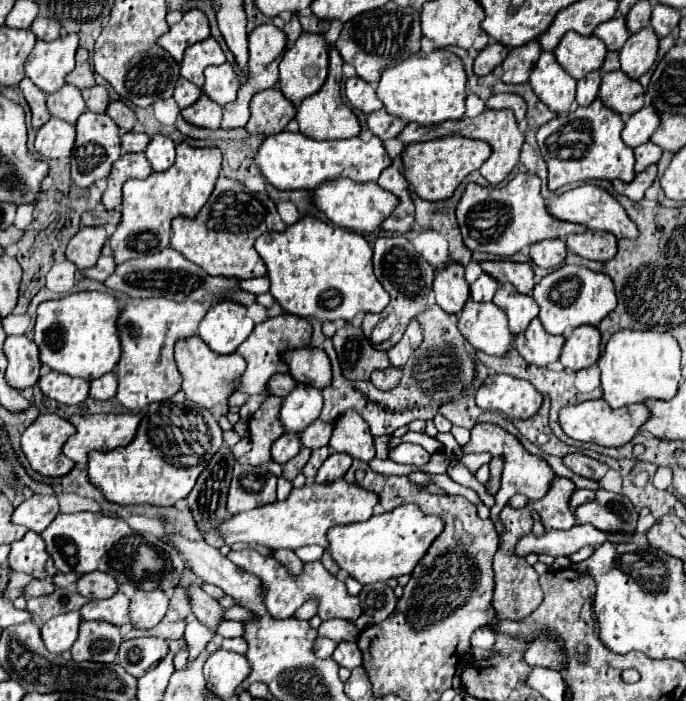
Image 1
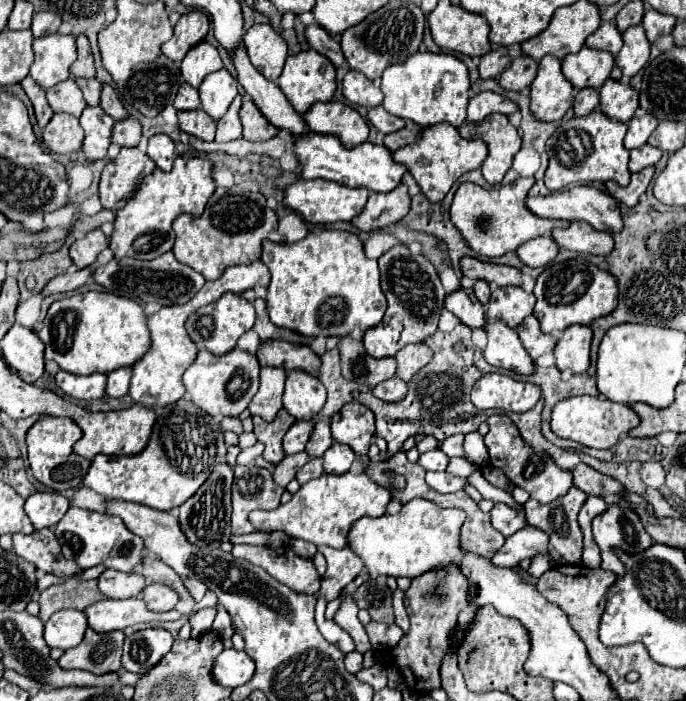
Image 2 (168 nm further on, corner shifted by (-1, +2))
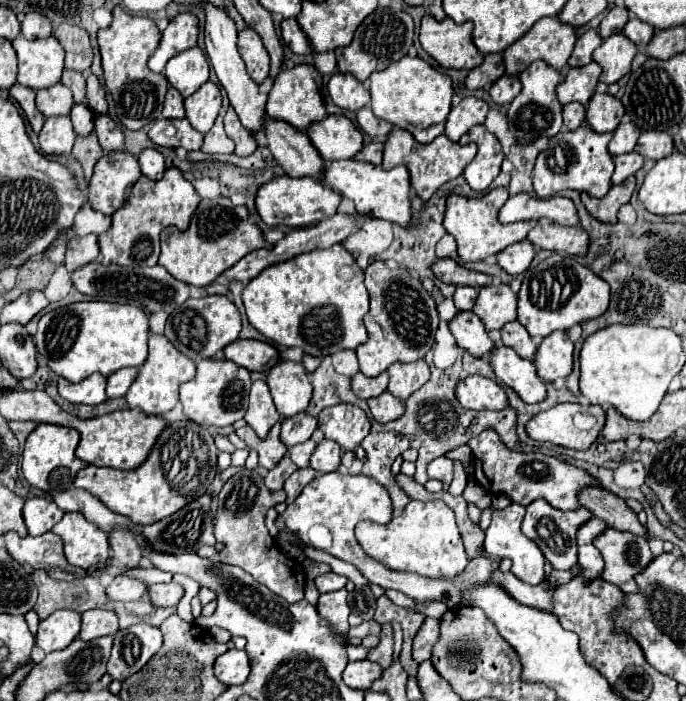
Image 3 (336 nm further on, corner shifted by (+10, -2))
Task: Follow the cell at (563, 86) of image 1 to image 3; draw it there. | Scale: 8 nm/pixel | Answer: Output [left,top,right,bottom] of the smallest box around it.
[506,62,566,144]

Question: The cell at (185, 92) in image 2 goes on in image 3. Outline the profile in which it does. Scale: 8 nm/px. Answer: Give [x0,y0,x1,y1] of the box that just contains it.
[162,88,184,118]

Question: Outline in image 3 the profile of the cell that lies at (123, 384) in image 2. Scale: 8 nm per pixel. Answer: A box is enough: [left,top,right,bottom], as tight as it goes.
[106,368,138,398]

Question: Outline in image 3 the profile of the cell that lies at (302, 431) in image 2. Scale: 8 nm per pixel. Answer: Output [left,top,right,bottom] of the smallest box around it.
[280,412,318,448]

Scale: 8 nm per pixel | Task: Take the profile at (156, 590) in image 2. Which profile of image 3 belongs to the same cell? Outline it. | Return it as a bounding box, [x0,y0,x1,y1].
[148,584,184,606]

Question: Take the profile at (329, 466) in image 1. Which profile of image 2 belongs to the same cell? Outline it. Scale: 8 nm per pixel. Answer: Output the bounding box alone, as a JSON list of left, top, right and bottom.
[323,444,355,474]

